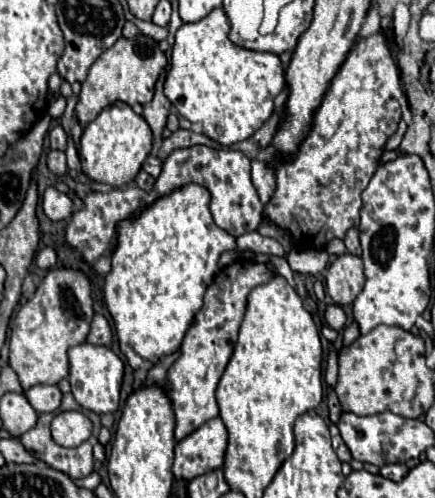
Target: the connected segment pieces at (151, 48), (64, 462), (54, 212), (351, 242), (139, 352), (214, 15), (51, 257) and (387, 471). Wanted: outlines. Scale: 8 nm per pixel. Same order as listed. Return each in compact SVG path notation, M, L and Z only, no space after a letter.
M138 33L134 39L120 37L106 53L94 61L94 65L88 71L86 81L82 83L82 91L78 95L76 103L76 119L84 127L88 125L106 105L112 105L116 101L128 103L130 107L140 103L150 103L154 95L154 83L160 75L160 71L166 67L166 57L158 49L154 39L146 39L142 33Z
M66 393L66 395L62 397L60 411L68 411L68 409L82 411L82 413L84 413L92 423L94 423L94 435L92 435L92 439L84 441L78 449L66 449L66 447L60 447L60 445L56 445L56 443L52 441L52 435L50 435L50 421L52 421L54 413L42 413L42 415L38 417L36 427L34 427L34 429L30 429L28 433L24 433L24 435L20 437L20 441L22 441L22 445L24 445L30 453L34 453L40 461L48 463L50 467L54 467L54 469L58 469L58 471L64 471L64 473L66 473L66 475L70 475L72 479L80 479L82 475L86 477L86 475L90 475L90 473L92 473L92 465L94 465L94 459L92 459L92 447L94 447L94 443L98 441L98 431L100 431L100 427L102 427L102 425L100 425L100 417L98 417L96 413L90 413L88 409L82 409L82 407L74 401L72 393Z
M48 187L42 195L42 209L48 219L52 221L62 221L72 215L72 201L68 195L60 193L54 187Z
M350 229L344 237L344 245L346 245L346 251L352 253L352 255L360 255L362 253L362 247L360 247L360 241L358 241L358 229Z
M196 183L176 189L168 197L160 197L144 213L132 221L122 221L118 229L118 245L112 255L112 271L106 275L104 303L114 319L120 351L132 369L150 371L162 357L180 349L182 337L190 327L208 285L218 273L220 253L234 249L234 237L222 231L210 215L210 193Z
M214 9L208 17L198 23L184 23L176 31L176 41L172 47L170 71L164 81L164 95L176 107L178 115L186 117L190 123L198 123L202 133L220 145L232 145L248 139L254 131L258 131L274 111L274 97L284 89L286 77L280 57L274 53L258 53L244 47L234 45L228 39L228 19L222 9Z
M45 247L38 251L35 262L36 265L41 268L48 270L56 264L57 256L55 251L50 247Z
M394 463L394 465L384 465L380 469L380 475L390 479L390 481L402 481L408 473L408 467L404 463Z

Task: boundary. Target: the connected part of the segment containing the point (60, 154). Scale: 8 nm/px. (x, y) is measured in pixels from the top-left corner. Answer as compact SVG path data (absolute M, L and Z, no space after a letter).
M50 151L48 153L48 169L56 175L66 173L66 155L64 155L64 151Z

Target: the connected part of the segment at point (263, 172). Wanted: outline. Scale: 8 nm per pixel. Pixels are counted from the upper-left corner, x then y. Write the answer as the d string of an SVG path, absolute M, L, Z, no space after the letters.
M252 161L252 183L260 195L260 201L266 203L270 193L274 193L274 169L268 167L264 161Z

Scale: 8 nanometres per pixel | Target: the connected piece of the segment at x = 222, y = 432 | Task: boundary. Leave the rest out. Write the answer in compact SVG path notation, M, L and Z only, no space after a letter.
M214 417L206 421L176 445L176 459L172 467L176 479L184 477L190 481L192 477L208 473L210 469L220 469L224 465L226 447L228 431L222 419Z

